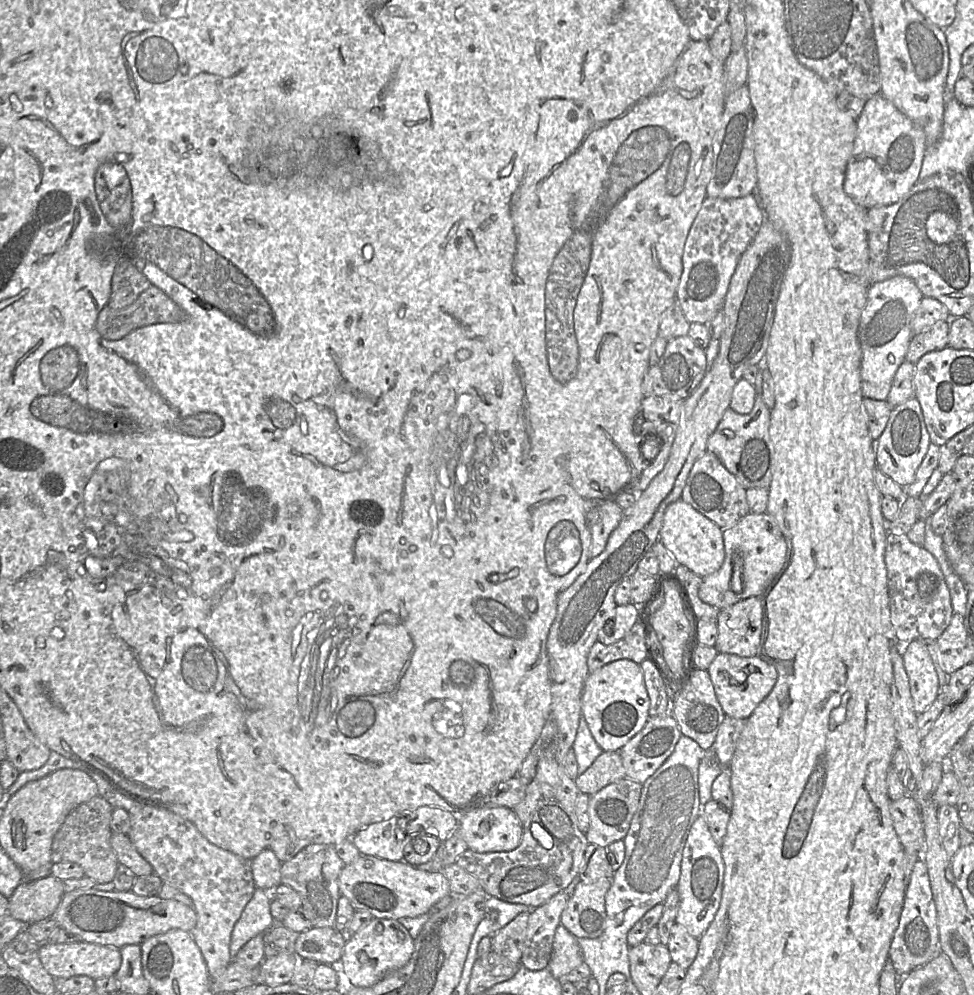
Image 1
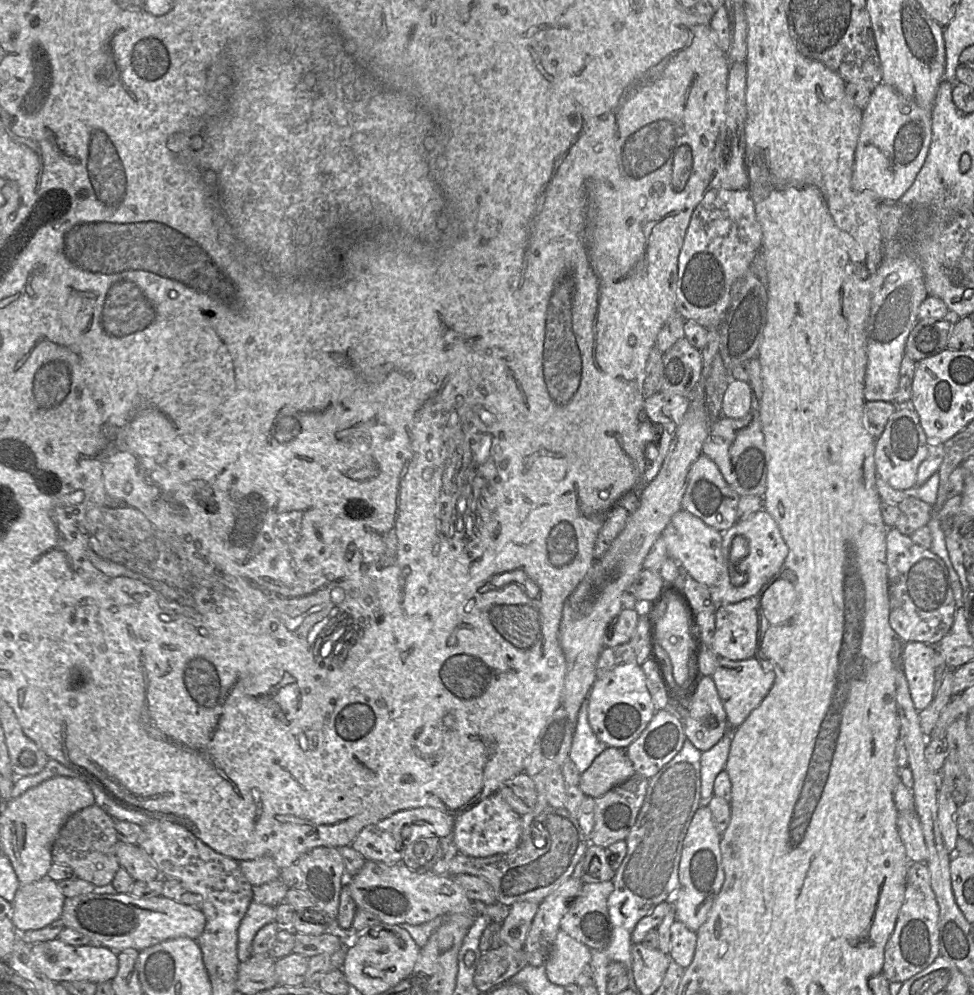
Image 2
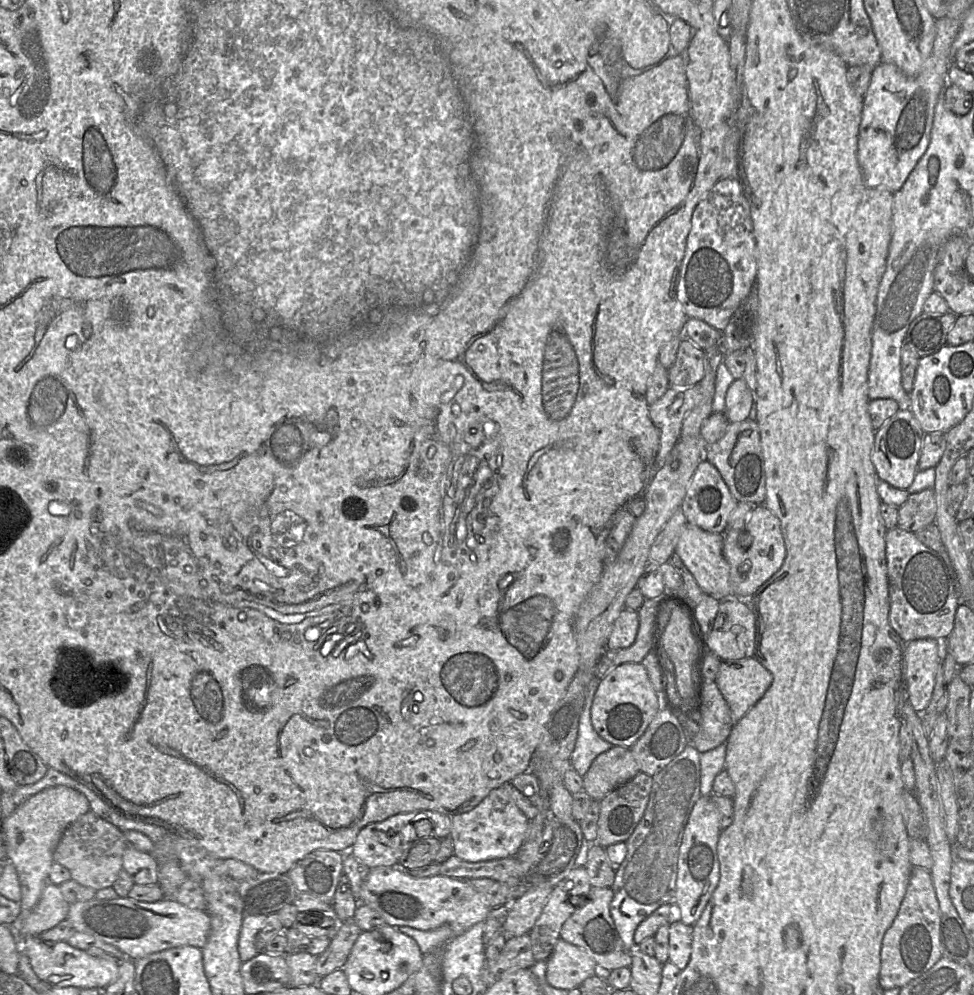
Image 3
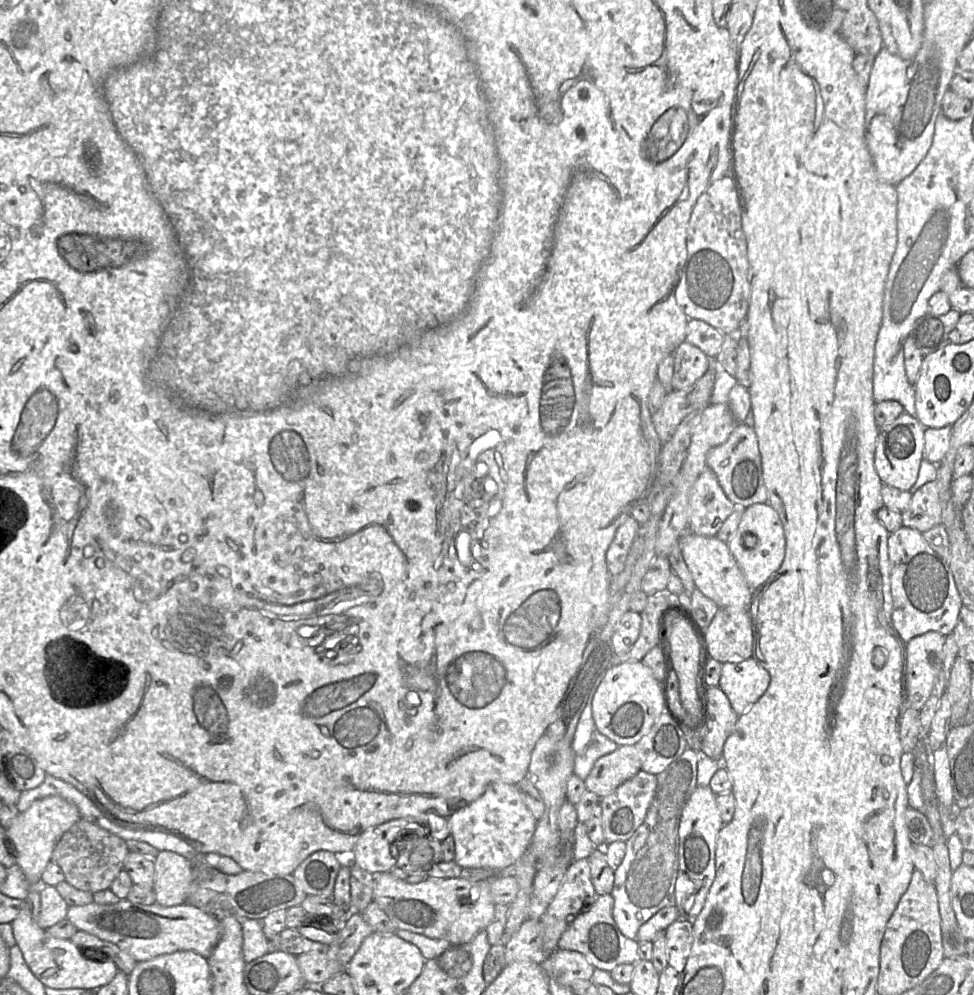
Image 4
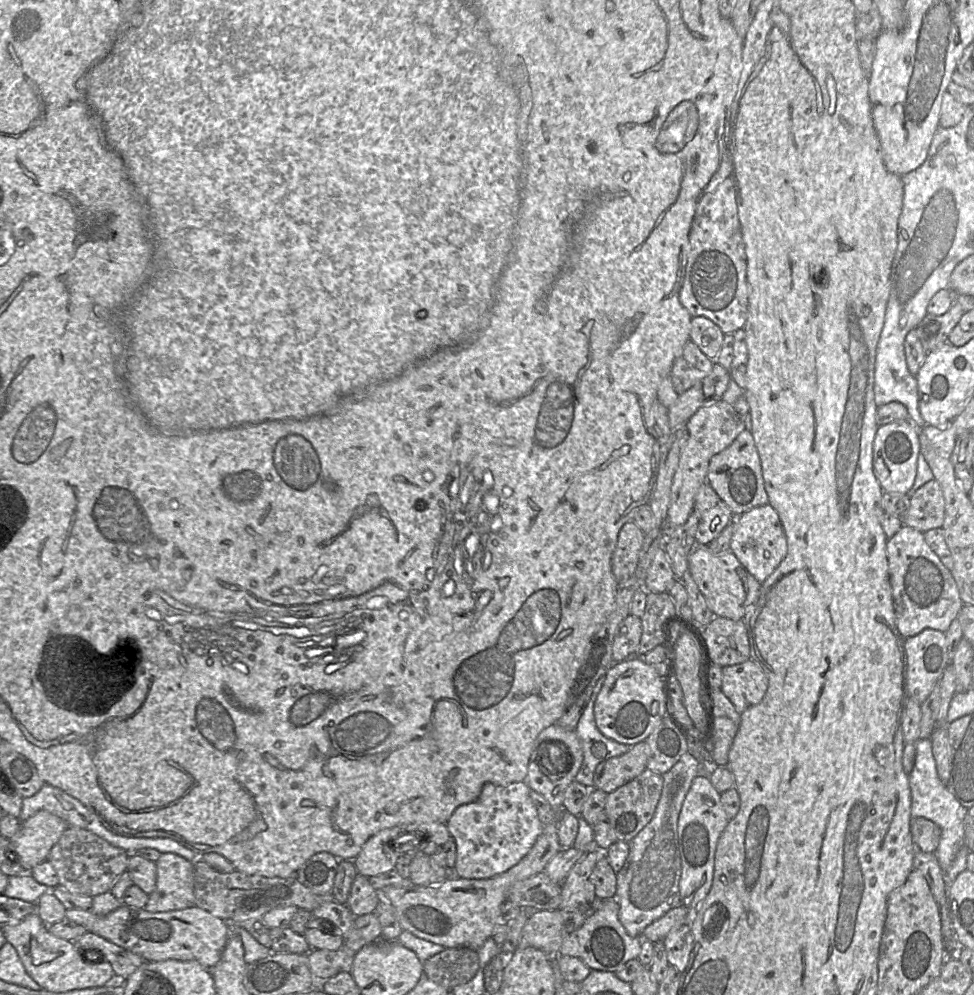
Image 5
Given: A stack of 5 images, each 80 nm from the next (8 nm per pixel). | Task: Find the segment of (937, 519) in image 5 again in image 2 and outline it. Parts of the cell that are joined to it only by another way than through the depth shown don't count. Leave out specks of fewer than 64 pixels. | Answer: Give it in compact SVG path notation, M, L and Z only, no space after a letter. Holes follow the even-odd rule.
M906 497L898 504L899 517L893 527L910 536L917 529L926 526L931 518L933 506L916 498Z

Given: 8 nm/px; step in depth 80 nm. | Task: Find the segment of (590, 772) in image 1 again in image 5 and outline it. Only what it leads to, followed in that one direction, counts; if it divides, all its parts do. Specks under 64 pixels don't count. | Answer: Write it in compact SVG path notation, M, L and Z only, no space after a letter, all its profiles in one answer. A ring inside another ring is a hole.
M642 741L626 753L601 762L594 772L594 789L609 794L638 777L647 768L648 748L646 741Z

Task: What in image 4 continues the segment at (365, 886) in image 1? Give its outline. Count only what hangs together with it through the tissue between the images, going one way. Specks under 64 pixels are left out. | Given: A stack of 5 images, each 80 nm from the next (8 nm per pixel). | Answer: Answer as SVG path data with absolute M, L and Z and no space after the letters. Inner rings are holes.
M390 872L375 877L373 902L388 915L397 929L445 939L451 945L464 945L486 929L493 920L496 906L490 893L489 880L428 877L411 884Z

